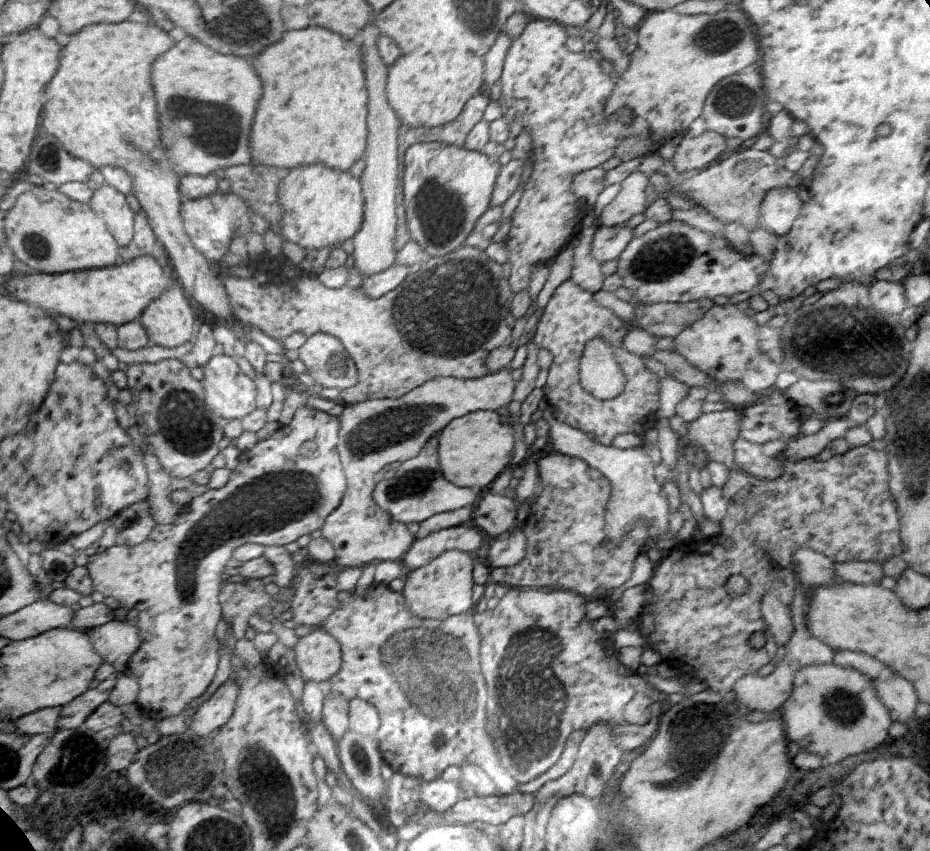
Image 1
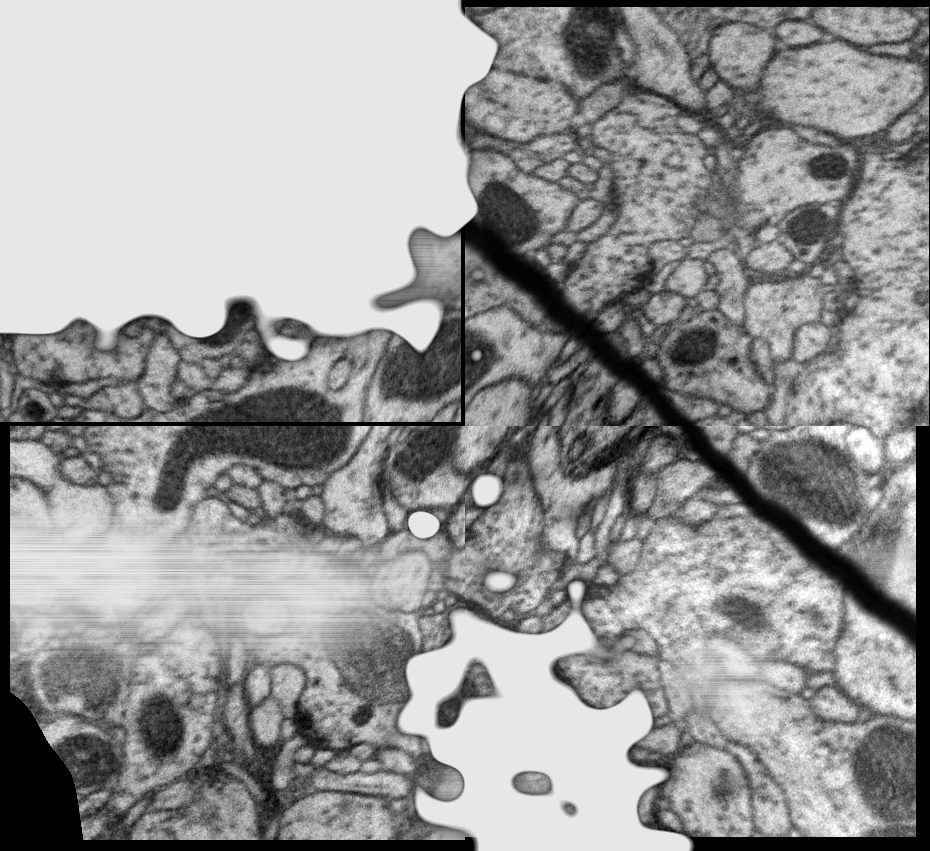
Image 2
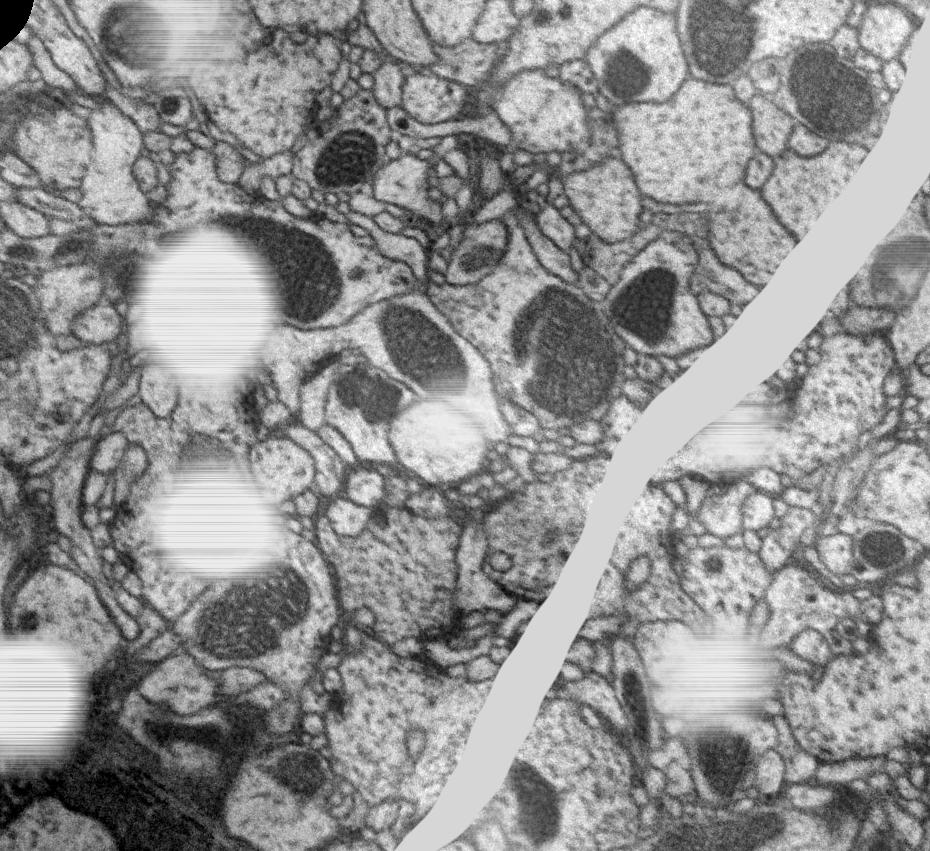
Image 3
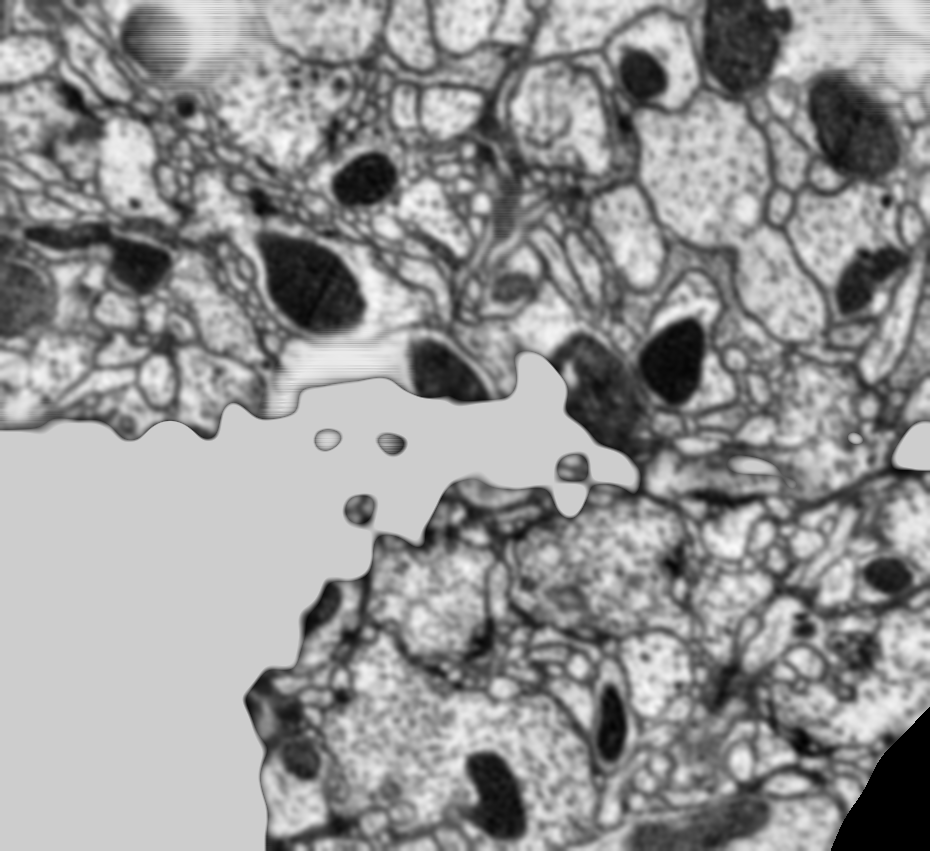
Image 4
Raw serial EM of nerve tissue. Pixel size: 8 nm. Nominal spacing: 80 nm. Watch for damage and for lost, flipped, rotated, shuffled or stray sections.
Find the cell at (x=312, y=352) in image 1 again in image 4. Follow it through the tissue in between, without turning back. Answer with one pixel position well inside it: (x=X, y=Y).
(x=515, y=281)

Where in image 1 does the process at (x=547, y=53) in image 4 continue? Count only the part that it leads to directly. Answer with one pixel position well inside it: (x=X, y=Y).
(x=99, y=108)

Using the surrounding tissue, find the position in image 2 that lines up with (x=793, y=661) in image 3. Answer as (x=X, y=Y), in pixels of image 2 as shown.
(x=814, y=367)

